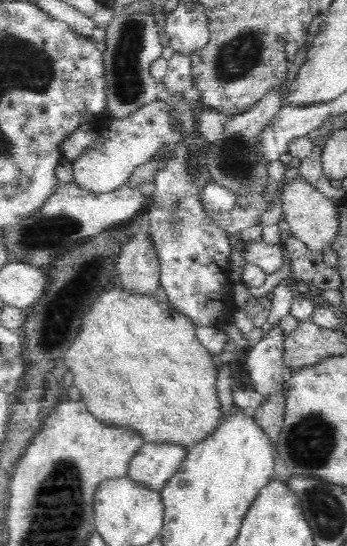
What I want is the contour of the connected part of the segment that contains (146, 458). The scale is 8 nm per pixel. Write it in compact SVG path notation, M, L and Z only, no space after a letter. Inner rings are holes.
M146 443L130 461L128 476L148 489L160 492L178 471L188 448L173 443Z

